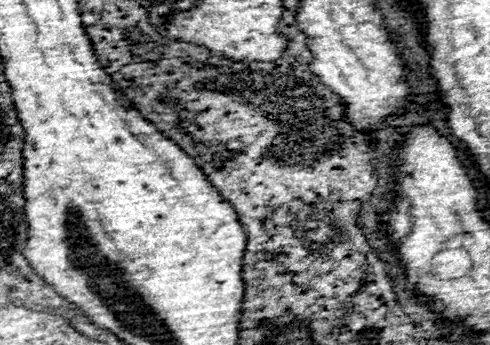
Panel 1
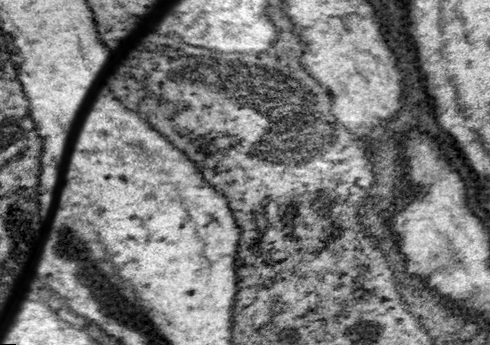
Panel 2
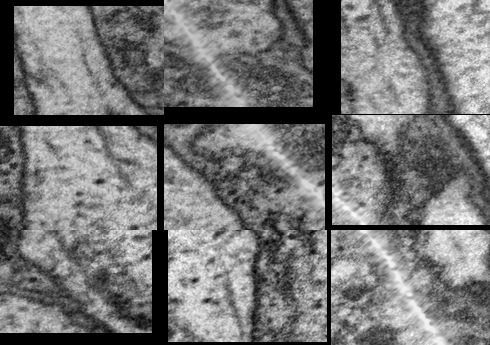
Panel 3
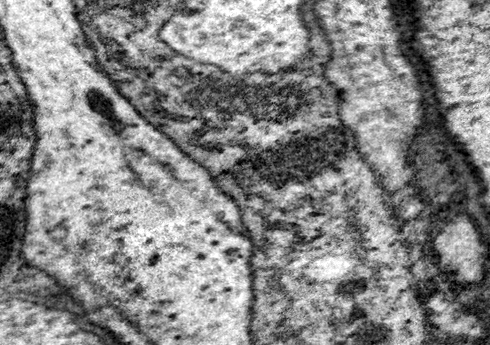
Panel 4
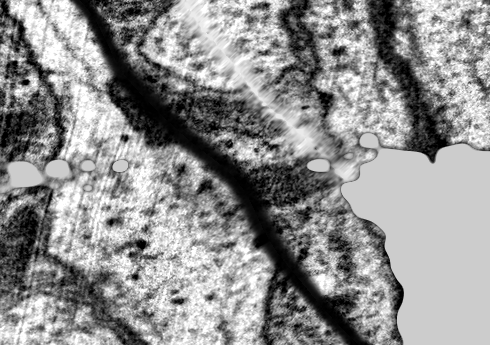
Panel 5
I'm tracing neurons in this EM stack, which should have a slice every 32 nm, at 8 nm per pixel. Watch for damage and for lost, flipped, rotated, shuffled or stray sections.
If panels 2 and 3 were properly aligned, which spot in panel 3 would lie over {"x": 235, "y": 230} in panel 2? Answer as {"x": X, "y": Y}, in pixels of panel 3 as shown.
{"x": 252, "y": 236}

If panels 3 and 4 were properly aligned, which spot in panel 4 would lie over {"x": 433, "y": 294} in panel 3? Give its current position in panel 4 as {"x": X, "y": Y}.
{"x": 435, "y": 303}

